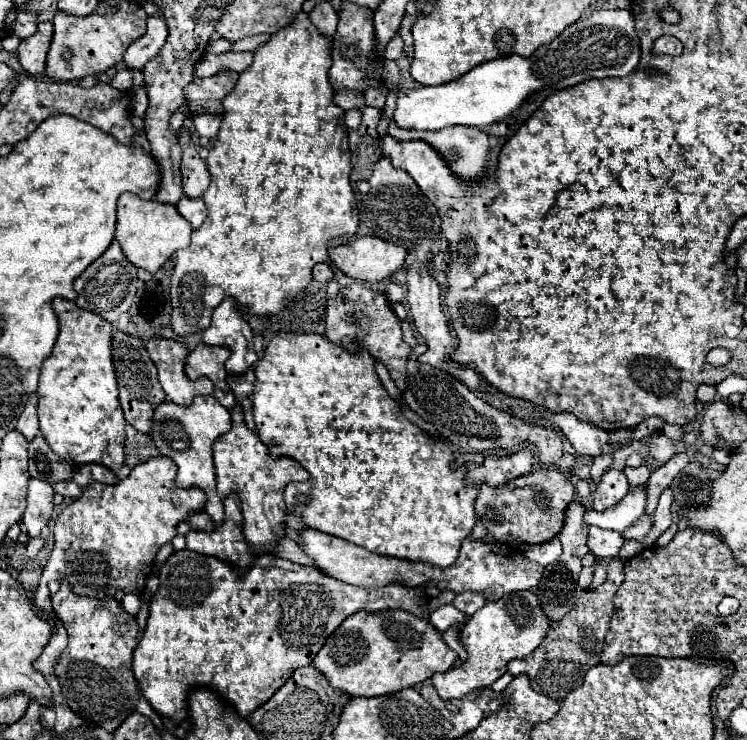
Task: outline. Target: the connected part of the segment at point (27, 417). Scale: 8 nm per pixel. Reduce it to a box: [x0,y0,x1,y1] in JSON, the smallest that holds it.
[16,393,38,441]

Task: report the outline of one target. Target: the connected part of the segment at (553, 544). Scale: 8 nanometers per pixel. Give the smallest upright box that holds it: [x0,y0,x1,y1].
[522,537,562,567]

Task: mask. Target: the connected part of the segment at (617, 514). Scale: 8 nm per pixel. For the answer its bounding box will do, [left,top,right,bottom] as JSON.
[584,487,646,533]

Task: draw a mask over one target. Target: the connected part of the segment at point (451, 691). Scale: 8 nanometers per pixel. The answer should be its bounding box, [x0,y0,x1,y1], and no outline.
[432,591,548,699]

